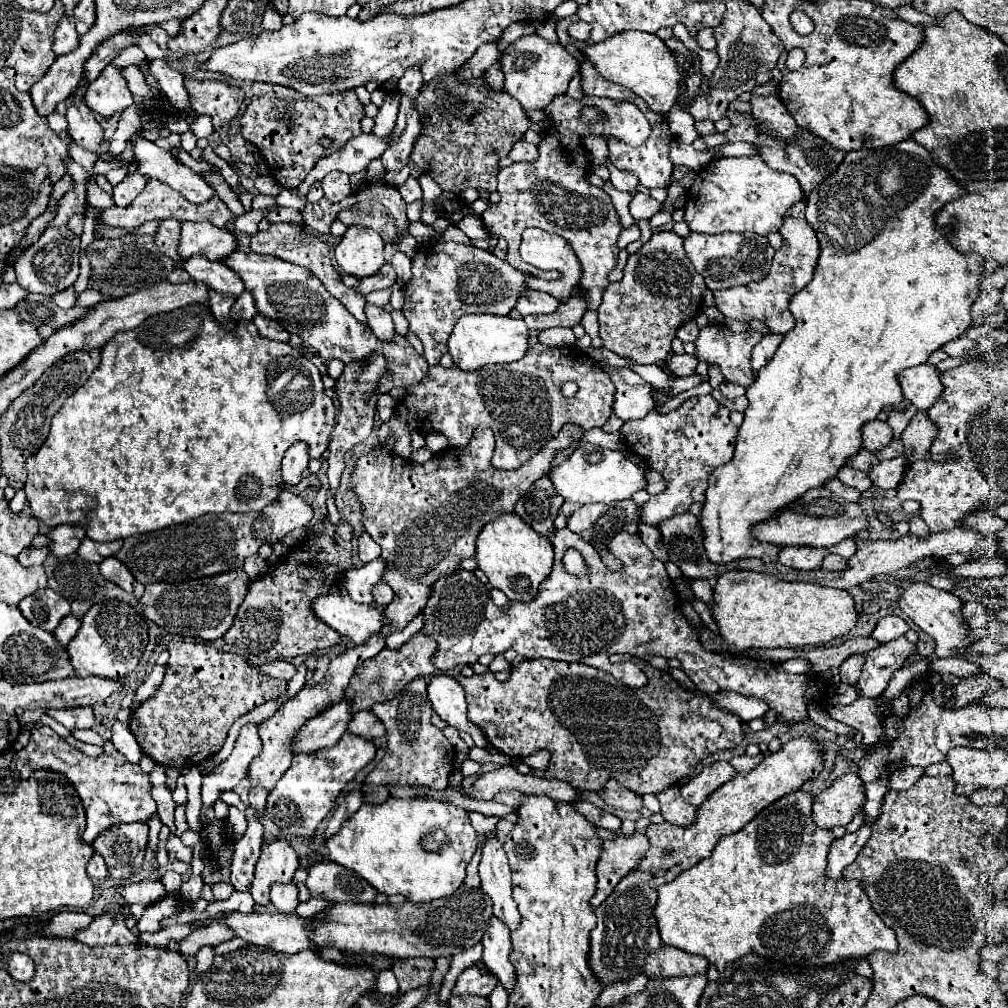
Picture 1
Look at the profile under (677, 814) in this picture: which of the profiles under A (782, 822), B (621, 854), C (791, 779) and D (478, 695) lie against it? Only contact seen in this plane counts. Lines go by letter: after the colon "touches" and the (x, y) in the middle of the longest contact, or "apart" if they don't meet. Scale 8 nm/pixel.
A: apart
B: apart
C: touches (683, 825)
D: touches (665, 789)

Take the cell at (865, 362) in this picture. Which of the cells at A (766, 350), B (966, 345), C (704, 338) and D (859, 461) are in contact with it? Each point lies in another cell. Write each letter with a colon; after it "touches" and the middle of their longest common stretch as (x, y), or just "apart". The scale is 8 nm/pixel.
A: touches (772, 356)
B: touches (952, 340)
C: touches (753, 379)
D: touches (852, 454)

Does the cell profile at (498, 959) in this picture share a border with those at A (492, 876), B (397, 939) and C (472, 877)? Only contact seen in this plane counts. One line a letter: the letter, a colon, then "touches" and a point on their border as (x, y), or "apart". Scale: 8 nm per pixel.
A: touches (502, 921)
B: touches (486, 928)
C: apart

